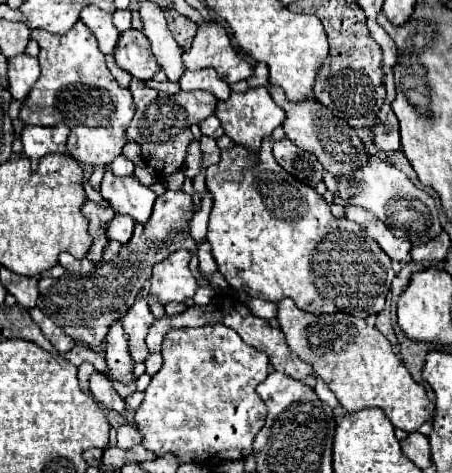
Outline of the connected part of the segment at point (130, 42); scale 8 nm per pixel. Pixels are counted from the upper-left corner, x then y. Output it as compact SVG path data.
M129 29L119 37L115 47L115 61L121 69L137 79L151 79L157 71L161 71L161 65L149 49L147 37L137 29Z

